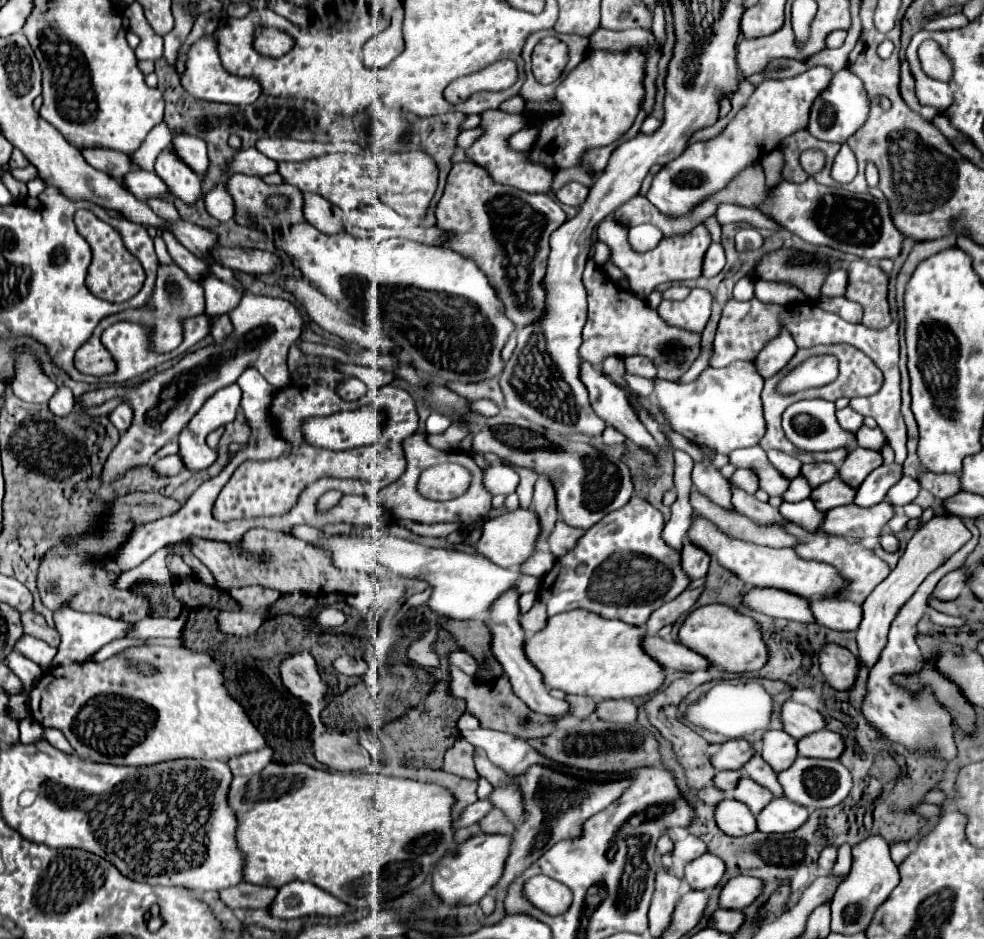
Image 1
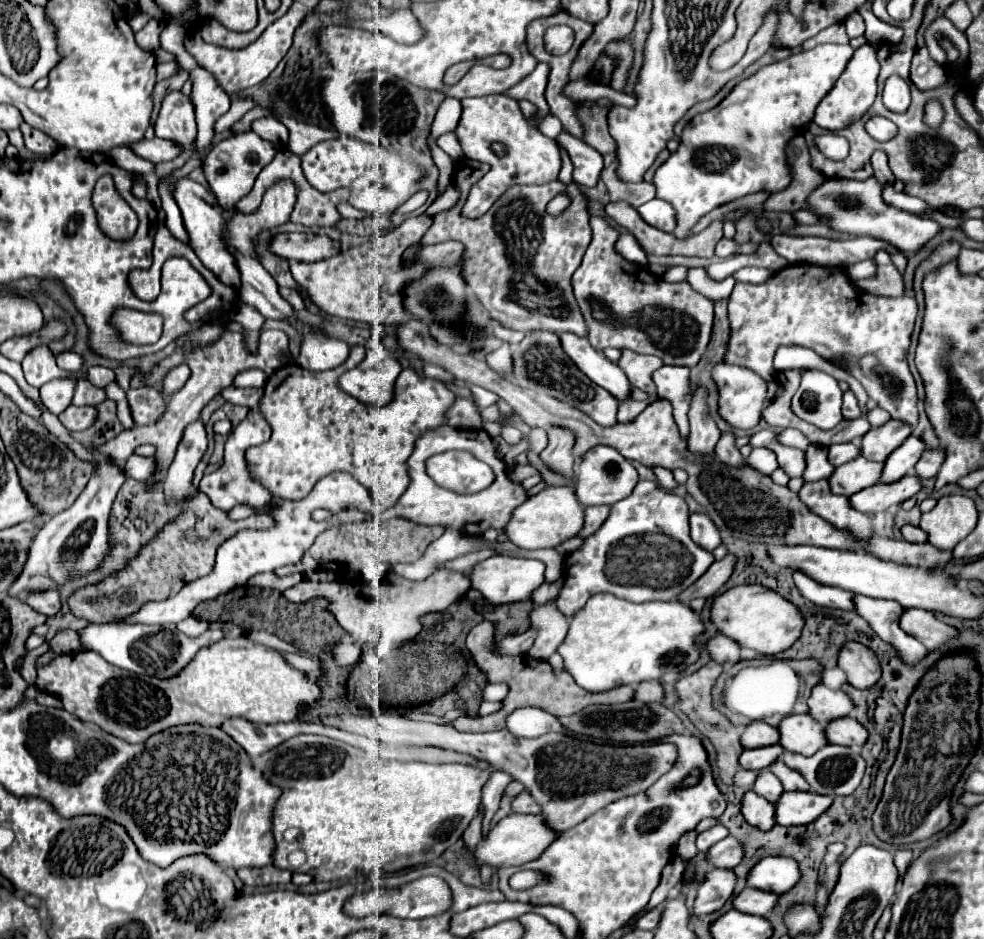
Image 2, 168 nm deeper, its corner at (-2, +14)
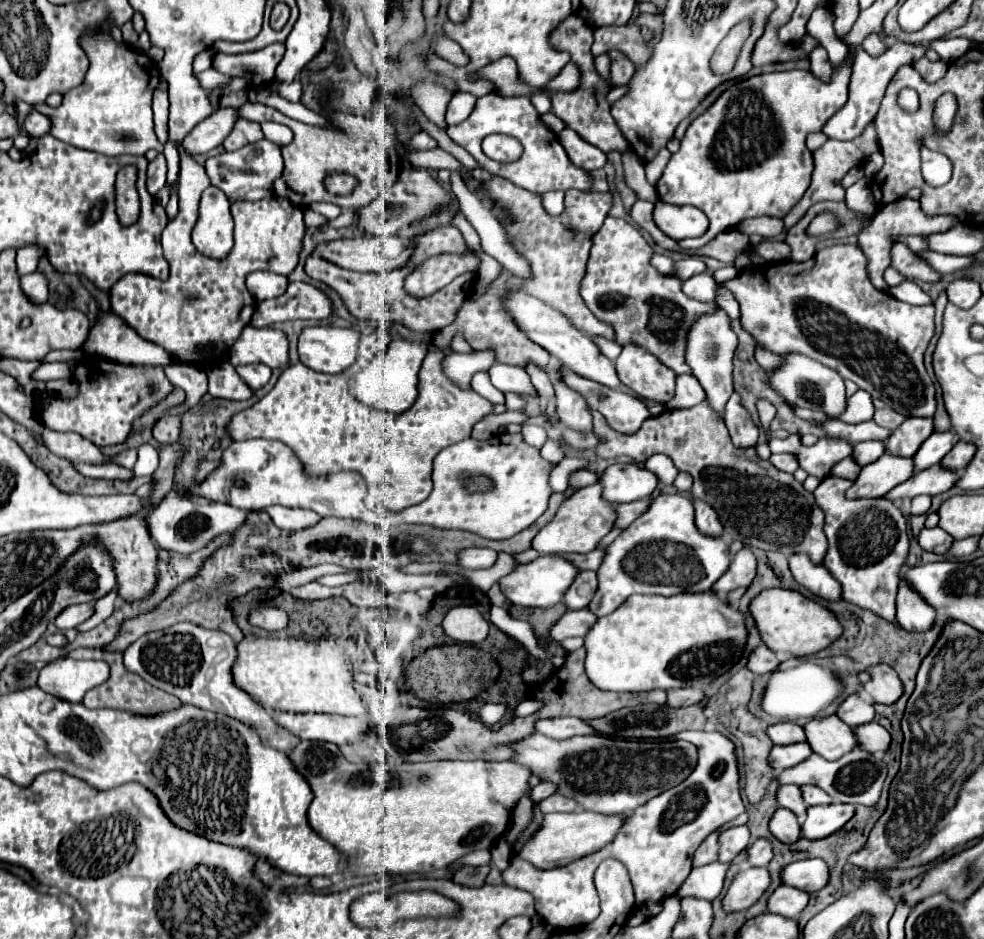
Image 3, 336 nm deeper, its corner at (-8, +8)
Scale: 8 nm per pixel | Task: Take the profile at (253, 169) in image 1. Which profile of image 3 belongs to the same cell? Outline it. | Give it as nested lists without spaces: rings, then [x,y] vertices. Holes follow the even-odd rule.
[[[264,138],[260,142],[240,148],[236,152],[224,152],[220,156],[208,158],[204,168],[206,168],[206,174],[210,176],[212,186],[220,188],[228,196],[230,202],[260,200],[260,198],[268,198],[274,194],[274,180],[282,176],[284,158],[282,158],[280,146]]]

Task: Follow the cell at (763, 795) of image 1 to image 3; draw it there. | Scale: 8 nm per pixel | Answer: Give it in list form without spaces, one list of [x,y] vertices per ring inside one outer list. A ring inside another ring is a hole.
[[[786,784],[786,786],[782,786],[780,790],[778,790],[778,804],[782,806],[782,808],[788,808],[788,810],[792,810],[798,818],[800,818],[800,824],[804,822],[804,818],[806,818],[806,802],[804,802],[804,798],[802,798],[802,790],[800,790],[800,786],[794,786],[794,784]]]

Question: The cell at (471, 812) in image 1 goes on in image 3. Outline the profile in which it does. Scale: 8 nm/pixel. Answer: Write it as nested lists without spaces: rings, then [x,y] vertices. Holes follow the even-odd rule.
[[[542,782],[542,784],[534,786],[534,792],[530,794],[530,798],[532,798],[532,802],[534,802],[534,804],[538,804],[540,800],[544,800],[544,798],[552,796],[556,790],[558,790],[558,788],[556,788],[556,784],[552,784],[552,782]]]

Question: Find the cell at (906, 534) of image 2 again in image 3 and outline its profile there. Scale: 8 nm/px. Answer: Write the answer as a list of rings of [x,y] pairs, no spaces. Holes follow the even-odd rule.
[[[924,528],[922,532],[920,532],[920,536],[918,536],[918,542],[920,542],[920,546],[924,548],[924,550],[928,550],[928,552],[934,552],[934,554],[948,554],[948,550],[950,550],[950,546],[954,544],[954,538],[948,534],[948,532],[944,532],[942,528]]]

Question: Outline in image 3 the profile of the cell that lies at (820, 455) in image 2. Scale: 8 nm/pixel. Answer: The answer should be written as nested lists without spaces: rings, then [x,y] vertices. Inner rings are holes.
[[[844,458],[844,462],[838,462],[832,468],[832,474],[840,476],[840,478],[852,478],[852,480],[856,480],[858,474],[860,474],[860,470],[862,470],[862,466],[854,458]]]

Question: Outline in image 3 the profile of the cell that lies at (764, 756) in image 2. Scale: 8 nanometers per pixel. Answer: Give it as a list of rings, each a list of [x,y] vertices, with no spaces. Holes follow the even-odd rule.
[[[808,742],[774,746],[772,748],[772,766],[774,768],[792,768],[792,766],[804,762],[810,754],[812,754],[812,748]]]

